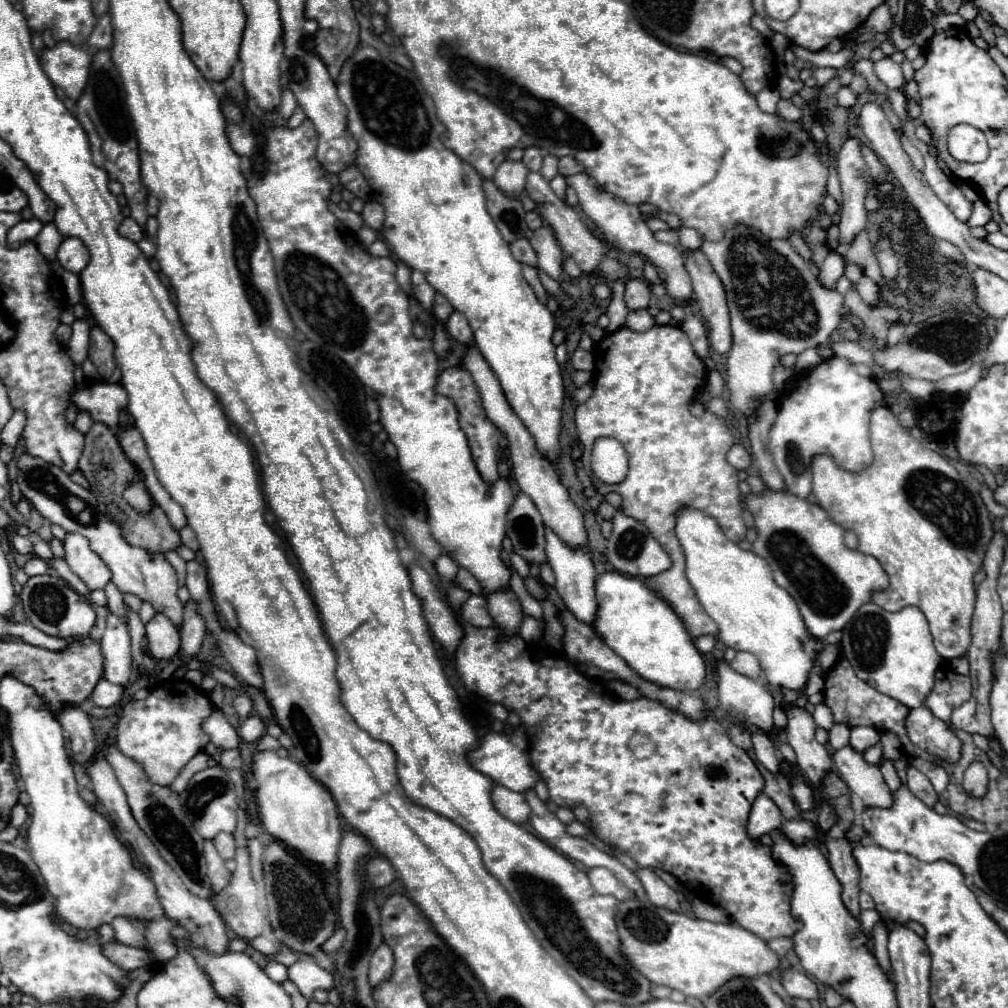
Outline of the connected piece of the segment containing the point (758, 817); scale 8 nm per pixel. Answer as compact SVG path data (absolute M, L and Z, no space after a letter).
M760 794L750 810L750 818L748 818L748 826L746 826L748 836L752 840L756 840L762 834L768 834L770 830L778 828L778 824L782 824L782 814L780 814L778 806L768 796Z

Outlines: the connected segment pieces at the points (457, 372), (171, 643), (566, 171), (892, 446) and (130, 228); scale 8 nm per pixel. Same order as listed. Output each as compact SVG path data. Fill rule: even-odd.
M452 366L452 368L446 368L440 378L438 378L438 386L436 386L436 392L442 394L442 396L448 396L454 400L456 408L458 408L458 420L460 420L460 428L464 430L466 438L468 438L468 444L470 444L470 450L472 450L472 458L478 466L478 472L482 474L482 478L486 482L494 482L498 480L498 460L496 460L496 452L498 452L498 442L500 442L500 430L486 418L484 414L484 408L482 408L482 402L480 402L480 396L478 396L478 390L476 390L476 384L470 376L468 370L460 368L460 366Z
M154 614L154 618L146 624L146 638L148 650L154 658L174 658L180 650L180 632L170 618L162 614Z
M572 156L560 158L560 174L562 176L572 176L572 174L580 174L580 172L584 172L582 164L576 162Z
M888 406L874 408L870 416L870 442L874 462L862 472L846 472L844 468L838 468L832 456L814 456L812 492L834 522L858 536L858 550L866 556L874 556L888 574L888 588L874 592L872 602L888 612L902 610L904 606L920 608L930 624L936 652L946 660L964 656L970 646L970 620L976 600L976 586L972 578L980 570L986 546L994 536L992 518L980 498L978 484L960 474L936 450L924 448L918 440L914 440L910 432L900 426Z
M130 216L122 222L122 226L120 226L118 232L120 232L122 236L126 236L128 240L132 240L132 242L140 242L140 240L144 238L144 232L142 232L140 224L138 224L134 218L130 218Z

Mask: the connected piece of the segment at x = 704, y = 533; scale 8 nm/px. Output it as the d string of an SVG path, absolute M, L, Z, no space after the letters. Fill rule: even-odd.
M682 506L676 512L676 536L686 556L686 578L718 624L718 638L734 650L752 652L772 686L800 690L808 680L812 656L822 644L808 634L794 598L774 582L766 560L728 540L718 522L696 508Z

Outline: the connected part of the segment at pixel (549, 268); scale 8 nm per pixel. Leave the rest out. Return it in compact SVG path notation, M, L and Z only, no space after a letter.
M542 226L534 230L530 238L532 248L538 254L538 268L544 270L550 278L558 280L562 274L562 262L564 262L564 252L554 236L554 232L548 226Z

